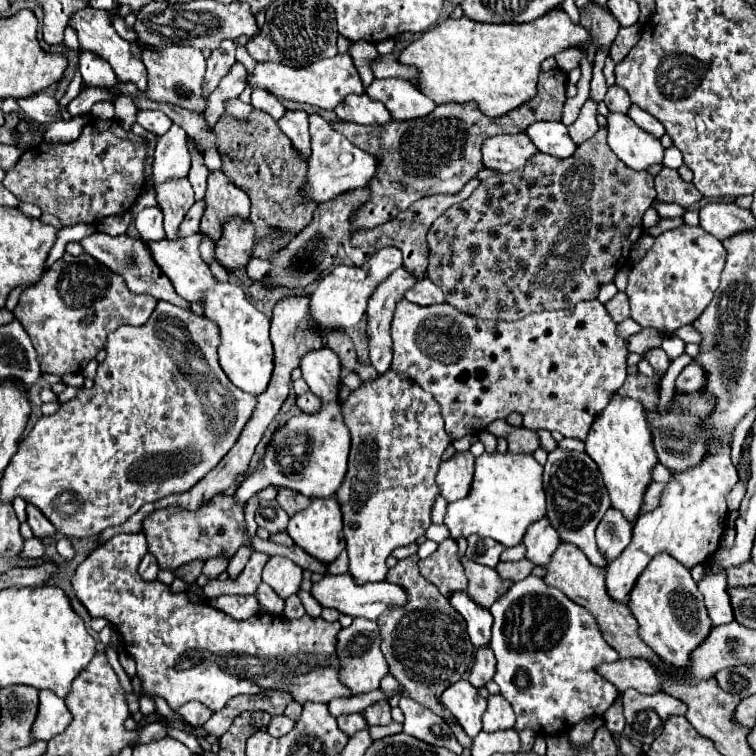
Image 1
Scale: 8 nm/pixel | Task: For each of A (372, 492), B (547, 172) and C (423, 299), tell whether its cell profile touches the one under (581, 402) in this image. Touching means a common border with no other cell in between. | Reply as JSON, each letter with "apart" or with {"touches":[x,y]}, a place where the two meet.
{"A":{"touches":[431,395]},"B":{"touches":[516,319]},"C":{"touches":[422,305]}}

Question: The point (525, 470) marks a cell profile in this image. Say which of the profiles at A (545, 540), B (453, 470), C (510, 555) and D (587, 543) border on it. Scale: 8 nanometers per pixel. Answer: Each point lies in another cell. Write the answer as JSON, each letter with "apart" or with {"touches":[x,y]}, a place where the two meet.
{"A":{"touches":[530,525]},"B":{"touches":[470,485]},"C":{"touches":[514,545]},"D":{"touches":[544,492]}}

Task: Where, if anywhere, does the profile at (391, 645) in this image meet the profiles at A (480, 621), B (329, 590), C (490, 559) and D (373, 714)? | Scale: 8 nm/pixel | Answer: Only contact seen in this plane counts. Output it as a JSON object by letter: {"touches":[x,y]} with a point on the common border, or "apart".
{"A":{"touches":[464,623]},"B":{"touches":[397,606]},"C":"apart","D":"apart"}

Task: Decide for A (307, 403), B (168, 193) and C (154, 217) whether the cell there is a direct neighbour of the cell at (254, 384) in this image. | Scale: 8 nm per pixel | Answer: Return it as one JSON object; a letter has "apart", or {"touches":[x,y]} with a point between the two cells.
{"A":"apart","B":{"touches":[170,239]},"C":{"touches":[155,241]}}

